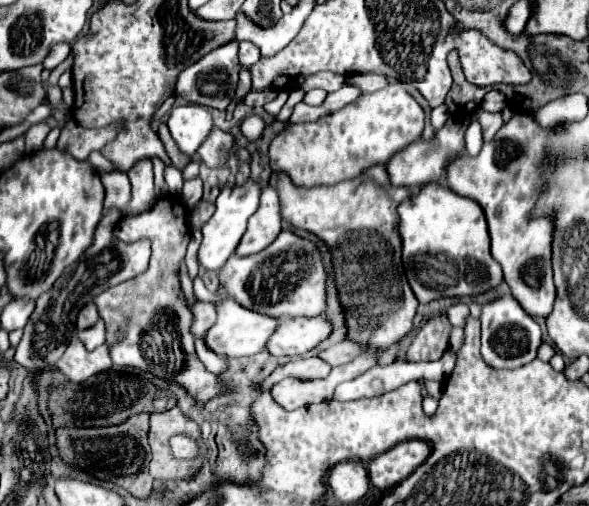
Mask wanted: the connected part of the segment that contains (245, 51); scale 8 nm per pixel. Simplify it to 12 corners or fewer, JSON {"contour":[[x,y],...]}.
{"contour":[[242,40],[238,60],[242,68],[250,68],[260,58],[252,42]]}

